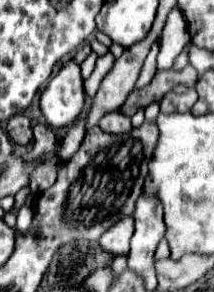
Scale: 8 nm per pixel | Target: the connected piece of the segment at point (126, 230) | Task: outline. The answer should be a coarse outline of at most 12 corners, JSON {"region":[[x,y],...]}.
{"region":[[123,218],[97,244],[113,256],[129,254],[133,218]]}

